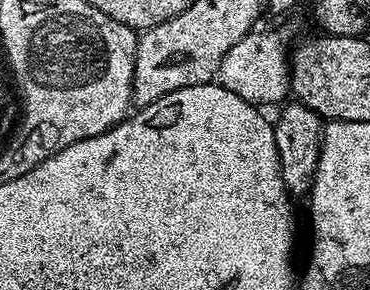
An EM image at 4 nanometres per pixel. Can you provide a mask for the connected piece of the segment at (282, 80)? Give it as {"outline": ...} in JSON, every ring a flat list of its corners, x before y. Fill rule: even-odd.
{"outline":[[289,24,275,29,274,32,249,32,239,42,235,42,235,46,227,50,227,54,223,54,223,62,215,77,216,83,231,90,231,94,239,94,239,98,243,98,248,104,280,105,286,99,284,96,288,97,291,92,292,40,293,28]]}

